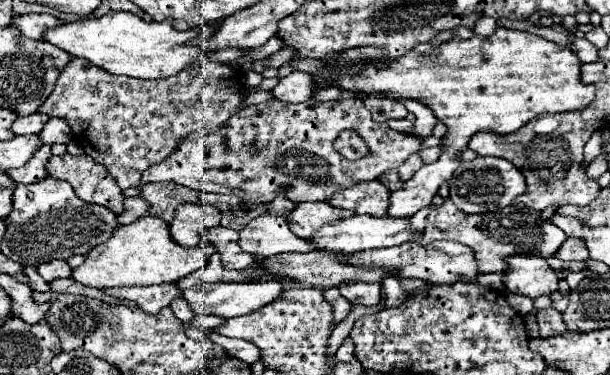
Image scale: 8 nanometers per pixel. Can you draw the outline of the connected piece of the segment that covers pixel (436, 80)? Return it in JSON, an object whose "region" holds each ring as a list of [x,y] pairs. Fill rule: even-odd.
{"region":[[[498,27],[494,35],[480,37],[474,35],[472,39],[454,37],[452,41],[438,47],[432,53],[416,53],[408,51],[406,55],[384,61],[386,67],[376,69],[376,49],[374,47],[360,47],[350,49],[346,53],[334,55],[332,59],[322,59],[322,67],[312,73],[314,89],[338,87],[340,91],[352,91],[356,95],[380,95],[386,99],[414,99],[426,105],[438,121],[448,127],[448,135],[442,139],[446,149],[466,149],[468,141],[478,131],[494,131],[500,135],[514,133],[528,121],[544,113],[564,113],[564,111],[578,111],[590,105],[594,99],[594,85],[584,85],[580,81],[580,59],[568,49],[558,47],[552,41],[546,41],[534,33],[526,31],[512,31]]]}

